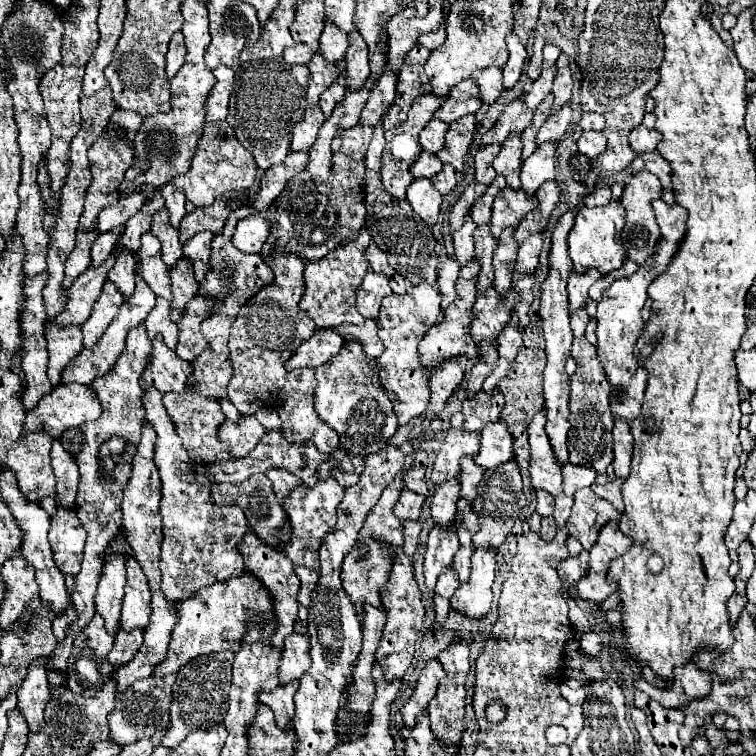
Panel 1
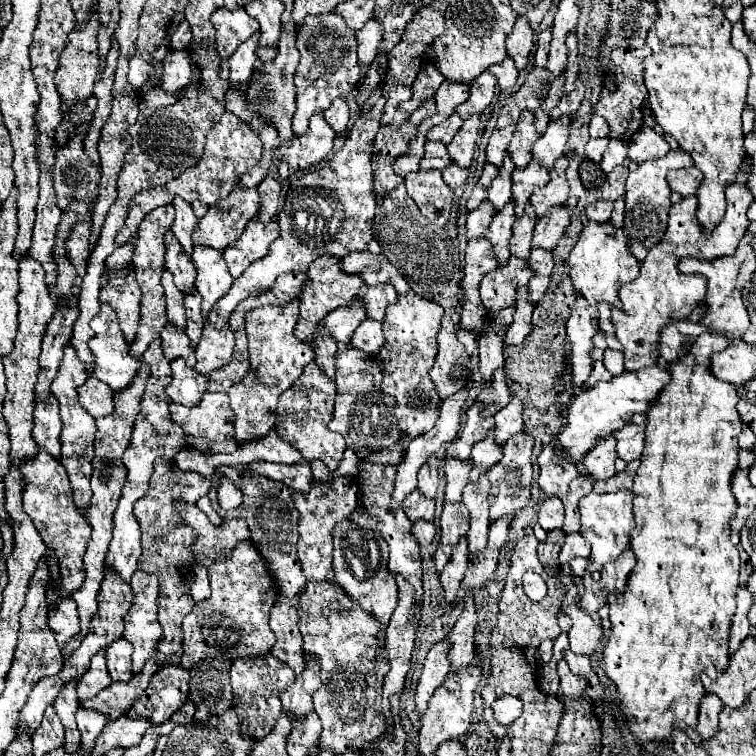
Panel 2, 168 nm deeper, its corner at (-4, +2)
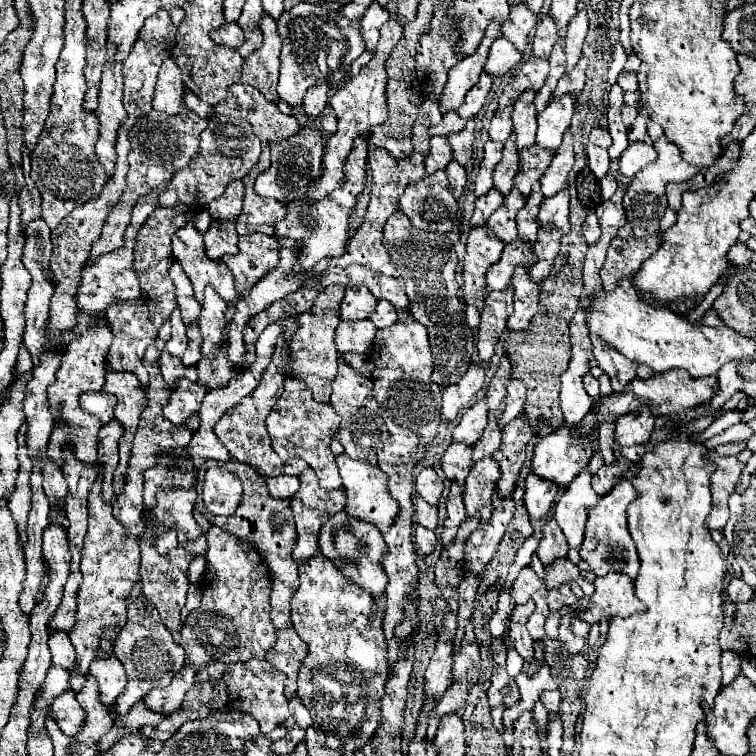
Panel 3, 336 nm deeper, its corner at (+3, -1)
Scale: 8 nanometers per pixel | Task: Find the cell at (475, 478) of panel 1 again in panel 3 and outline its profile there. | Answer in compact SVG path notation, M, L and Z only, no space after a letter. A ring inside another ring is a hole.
M494 410L488 414L488 426L482 432L482 438L474 444L472 448L472 460L478 462L486 456L492 456L498 446L500 446L500 430L498 430L498 416L502 414L502 410Z

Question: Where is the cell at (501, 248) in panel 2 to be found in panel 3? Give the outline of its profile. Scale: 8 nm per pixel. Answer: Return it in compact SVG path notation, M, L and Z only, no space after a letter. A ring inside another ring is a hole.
M512 188L512 192L504 198L504 204L488 218L488 224L490 230L494 230L496 238L504 244L508 242L514 242L516 240L516 214L518 210L524 206L524 198L522 194Z

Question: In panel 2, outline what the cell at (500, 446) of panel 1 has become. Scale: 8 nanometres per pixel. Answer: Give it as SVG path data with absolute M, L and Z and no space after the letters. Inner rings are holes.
M515 395L511 397L507 407L497 411L497 415L495 415L495 439L499 445L505 445L505 441L509 437L513 437L515 433L519 433L523 429L521 411L523 411L523 403Z

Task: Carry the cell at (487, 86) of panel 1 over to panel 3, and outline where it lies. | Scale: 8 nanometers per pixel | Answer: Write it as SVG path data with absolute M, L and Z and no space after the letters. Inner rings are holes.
M500 36L494 40L494 46L490 48L490 56L486 60L484 72L490 76L504 76L520 60L522 60L522 54L518 50L514 50L514 44Z

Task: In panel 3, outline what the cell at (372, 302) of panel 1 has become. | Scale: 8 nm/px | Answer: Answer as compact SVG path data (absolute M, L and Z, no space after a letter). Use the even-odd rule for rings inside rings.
M378 300L374 314L370 316L370 320L374 322L376 328L386 328L392 326L396 322L396 310L388 300Z

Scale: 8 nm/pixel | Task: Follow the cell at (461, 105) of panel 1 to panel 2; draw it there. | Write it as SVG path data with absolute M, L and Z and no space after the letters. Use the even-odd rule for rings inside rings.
M483 71L483 73L473 81L469 99L467 99L461 107L457 107L457 115L459 115L461 119L467 119L469 115L483 113L483 111L491 105L493 91L495 91L495 83L497 83L497 79L495 79L489 71Z

